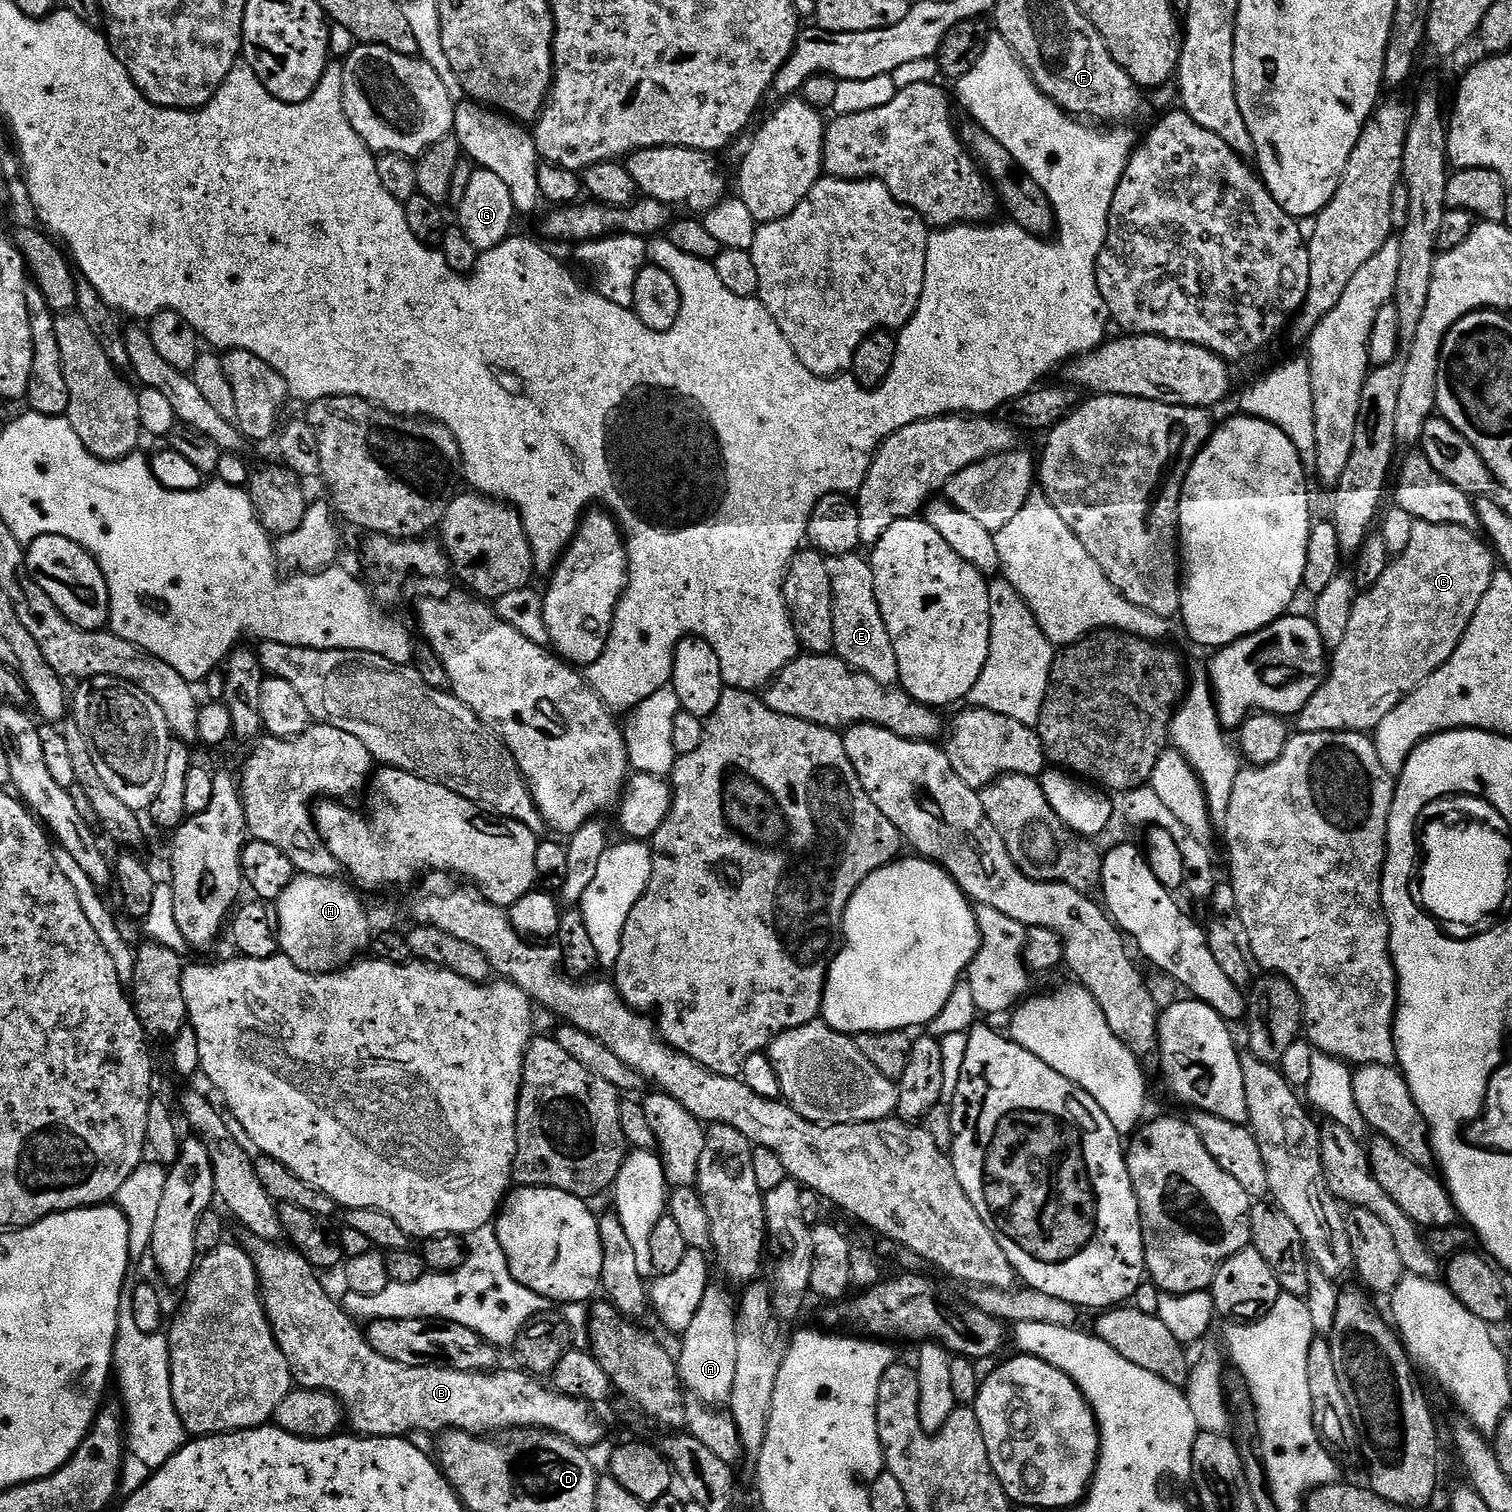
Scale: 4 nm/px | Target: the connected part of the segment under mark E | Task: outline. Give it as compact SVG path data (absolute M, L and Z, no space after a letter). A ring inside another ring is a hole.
M856 552L829 556L827 562L834 598L835 655L857 672L864 672L874 678L874 682L895 685L900 679L898 658L894 658L894 642L890 642L886 622L882 622L882 614L878 610L871 563L865 557L863 560Z

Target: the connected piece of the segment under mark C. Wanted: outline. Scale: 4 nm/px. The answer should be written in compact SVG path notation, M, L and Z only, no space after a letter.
M1421 520L1415 521L1406 550L1389 563L1386 574L1382 574L1382 578L1378 578L1378 582L1374 582L1374 586L1363 589L1355 597L1353 608L1350 610L1350 622L1347 623L1346 634L1343 635L1342 644L1331 653L1330 667L1327 676L1324 678L1324 683L1310 700L1302 706L1300 712L1294 716L1296 732L1309 732L1310 734L1318 734L1319 732L1371 733L1382 722L1382 718L1386 718L1386 714L1390 714L1390 710L1394 710L1394 706L1398 706L1408 693L1419 688L1422 681L1430 678L1430 674L1437 672L1448 661L1454 654L1458 642L1462 642L1462 638L1478 610L1478 602L1482 602L1486 590L1490 590L1490 582L1498 568L1491 547L1479 535L1477 535L1478 537L1476 535L1475 531L1462 526L1435 524L1434 522L1422 522Z

